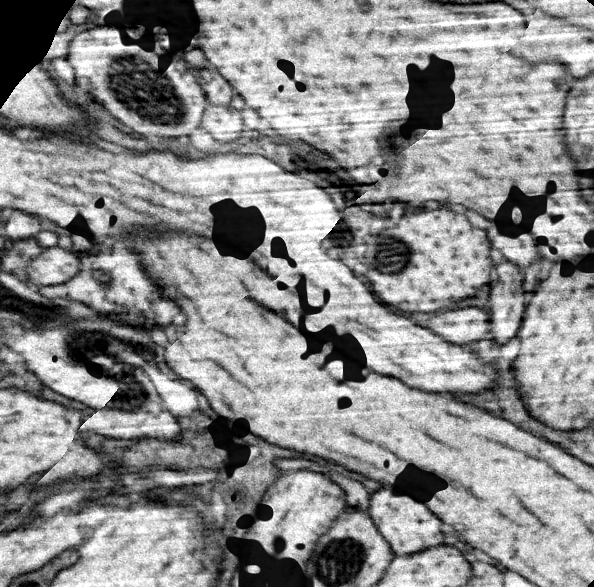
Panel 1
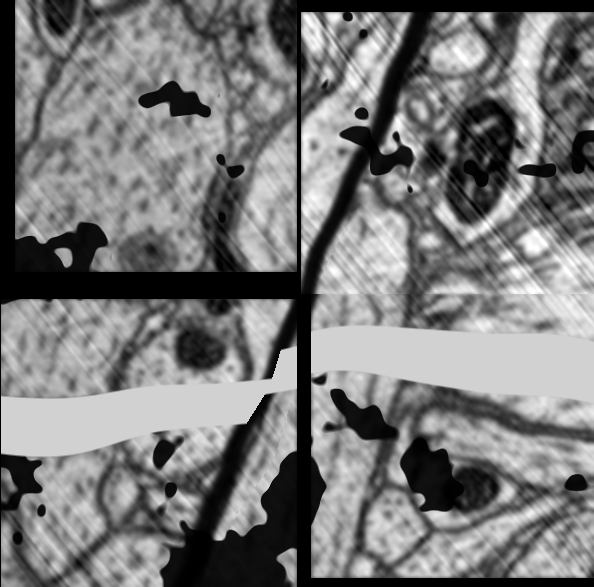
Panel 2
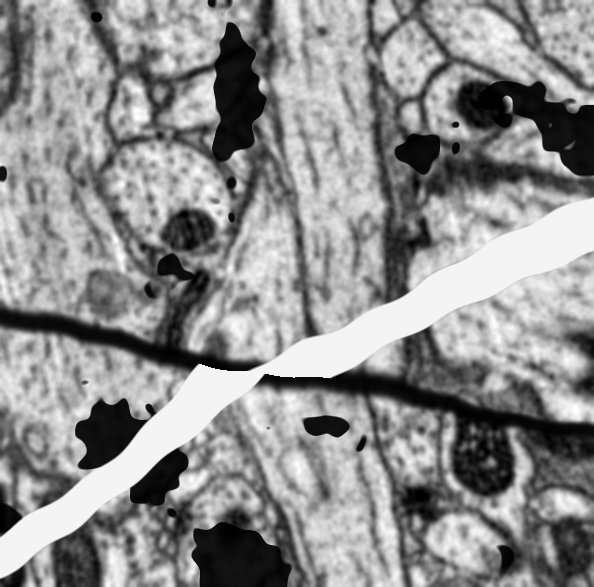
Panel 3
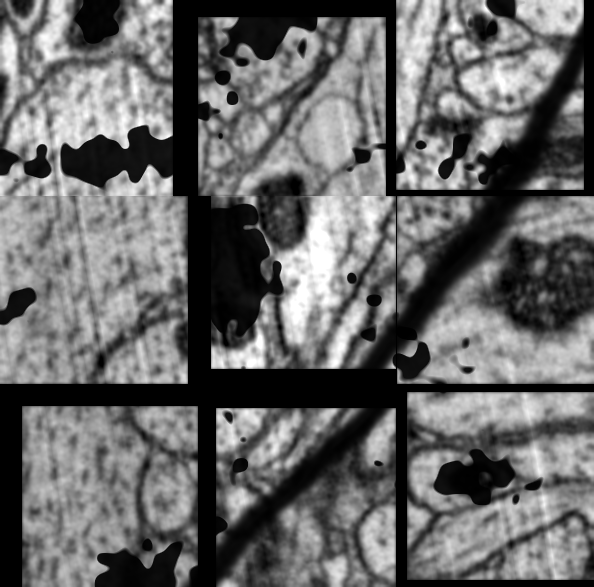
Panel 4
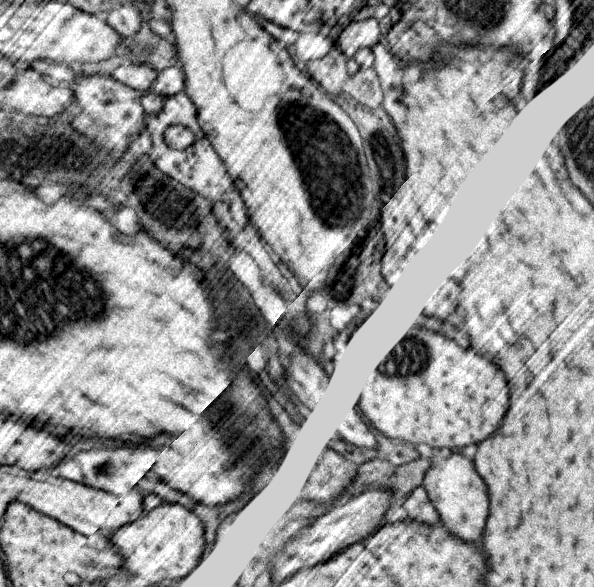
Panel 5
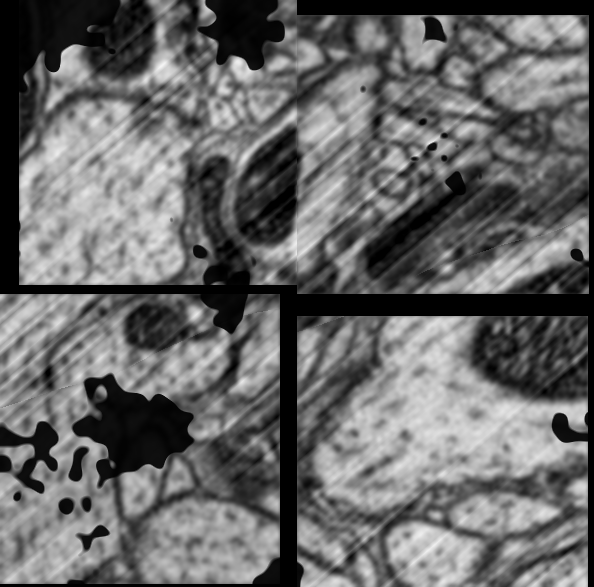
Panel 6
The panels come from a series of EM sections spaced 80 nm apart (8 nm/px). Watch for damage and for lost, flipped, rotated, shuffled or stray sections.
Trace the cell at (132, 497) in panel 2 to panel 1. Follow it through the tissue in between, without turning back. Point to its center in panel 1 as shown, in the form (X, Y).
(518, 246)

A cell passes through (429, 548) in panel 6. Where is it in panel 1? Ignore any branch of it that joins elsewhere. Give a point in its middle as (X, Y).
(408, 525)

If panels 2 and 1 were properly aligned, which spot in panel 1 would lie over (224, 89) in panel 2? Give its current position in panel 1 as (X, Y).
(234, 86)

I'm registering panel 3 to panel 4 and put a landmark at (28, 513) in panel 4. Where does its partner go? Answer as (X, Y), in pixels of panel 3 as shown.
(19, 49)

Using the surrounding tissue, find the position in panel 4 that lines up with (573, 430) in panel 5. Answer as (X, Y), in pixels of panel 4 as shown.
(54, 427)

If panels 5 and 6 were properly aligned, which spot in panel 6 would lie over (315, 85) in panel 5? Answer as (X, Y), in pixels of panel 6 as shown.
(273, 117)

